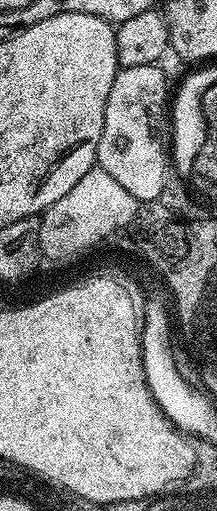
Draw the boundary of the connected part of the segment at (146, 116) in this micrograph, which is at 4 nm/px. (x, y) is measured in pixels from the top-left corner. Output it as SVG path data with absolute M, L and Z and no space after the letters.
M159 64L120 68L105 102L105 126L99 143L98 167L103 168L105 174L111 175L116 182L121 182L121 186L125 186L125 190L129 190L129 194L140 202L158 201L161 186L165 186L165 170L169 167L165 138L163 142L163 130L165 134L165 125L169 120L169 92L167 96L167 76L161 69Z

